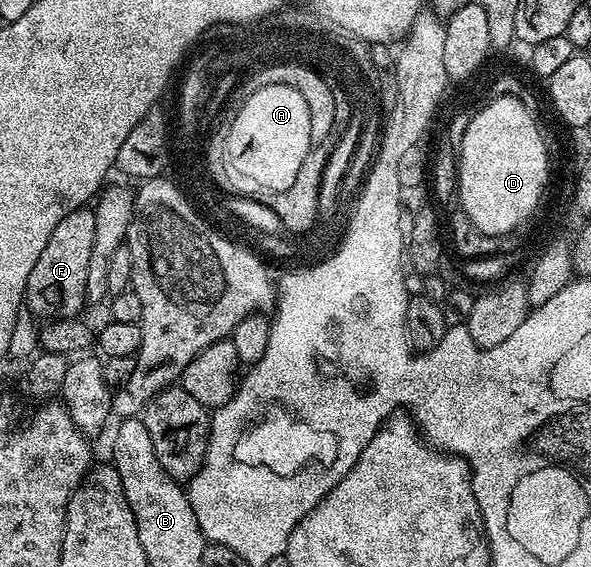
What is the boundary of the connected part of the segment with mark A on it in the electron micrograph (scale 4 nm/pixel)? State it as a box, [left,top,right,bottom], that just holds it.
[227,86,314,192]

